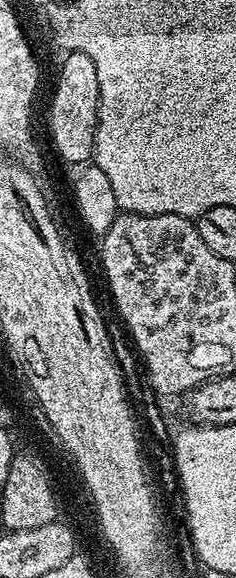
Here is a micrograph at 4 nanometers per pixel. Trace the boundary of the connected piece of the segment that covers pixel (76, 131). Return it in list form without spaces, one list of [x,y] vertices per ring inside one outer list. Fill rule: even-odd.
[[[72,51],[65,56],[62,68],[58,71],[58,84],[54,87],[54,96],[50,99],[50,139],[54,142],[54,151],[66,163],[86,165],[94,159],[94,143],[97,141],[98,106],[100,105],[100,81],[96,81],[96,68],[92,60],[84,57],[82,51]]]

